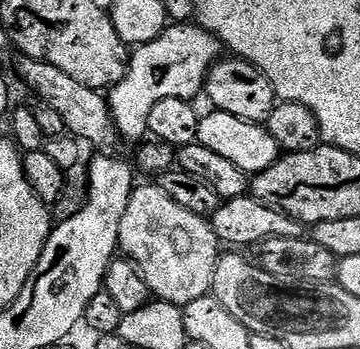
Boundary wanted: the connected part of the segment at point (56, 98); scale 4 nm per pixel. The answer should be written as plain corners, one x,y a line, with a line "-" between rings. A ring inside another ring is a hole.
24,56
18,59
17,74
25,81
26,88
34,90
40,101
46,102
63,116
63,124
70,135
73,133
75,137
98,146
101,149
98,151
112,151
109,149
119,142
119,135
117,126
113,123
113,113
109,111
108,97
102,91
87,88
87,84
79,84
79,80
67,76
67,72
55,68
55,64
47,64
43,60

